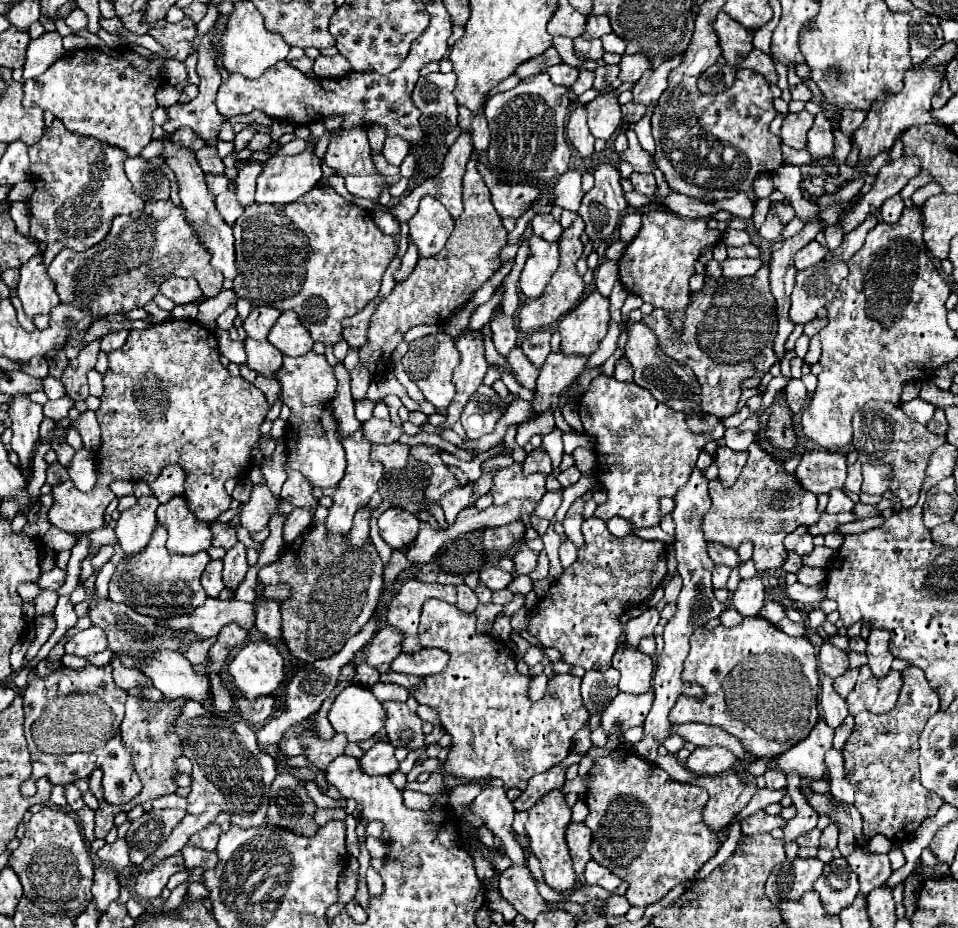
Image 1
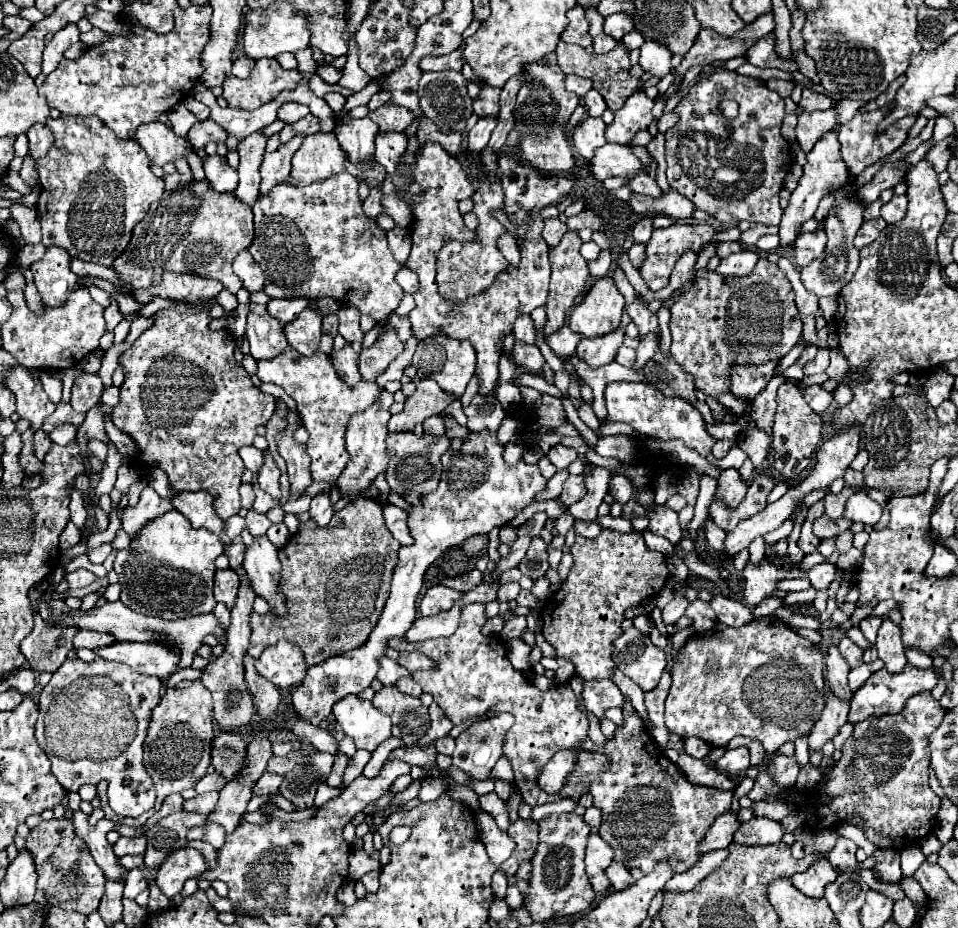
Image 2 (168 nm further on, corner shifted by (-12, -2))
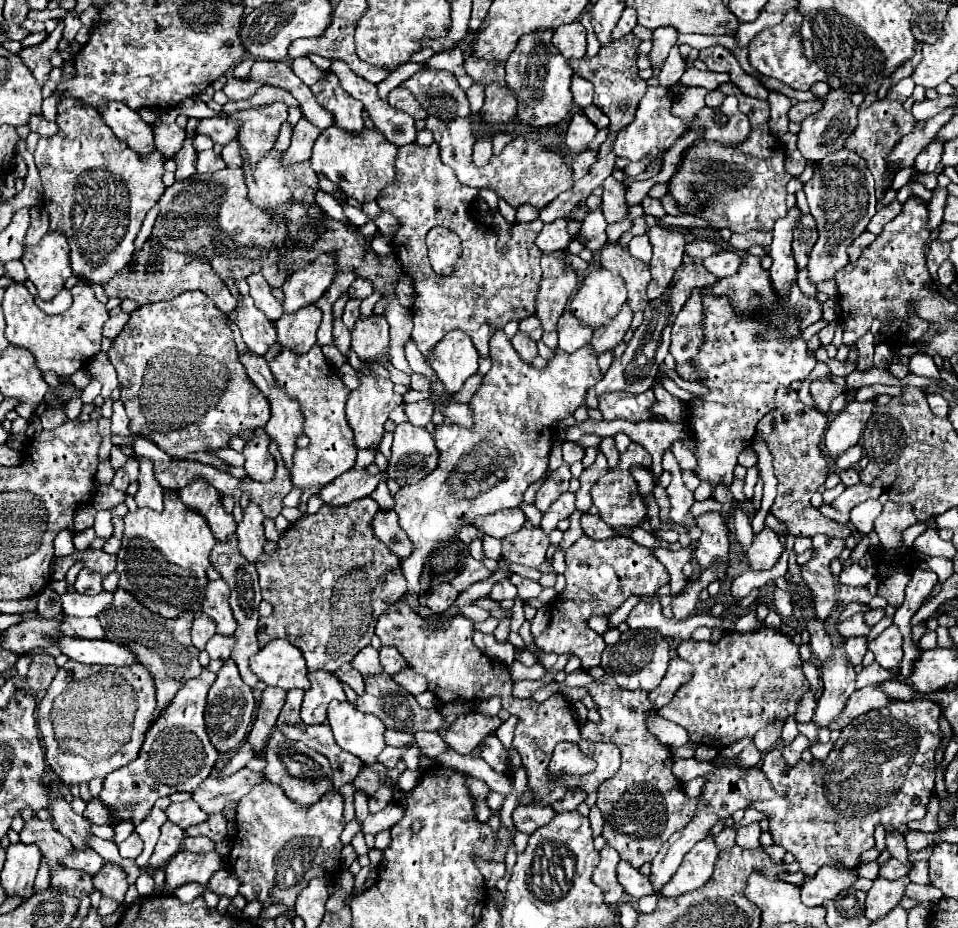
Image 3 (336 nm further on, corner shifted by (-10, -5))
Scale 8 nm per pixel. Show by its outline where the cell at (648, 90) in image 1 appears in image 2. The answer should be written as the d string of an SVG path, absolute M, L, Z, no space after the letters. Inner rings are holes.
M764 13L764 17L760 17L760 21L752 21L752 25L746 25L734 37L720 37L712 29L702 29L696 37L694 47L686 53L682 65L676 69L680 75L676 79L676 83L680 83L680 79L684 77L684 73L690 65L704 67L714 61L728 61L732 57L742 57L760 37L764 37L772 31L774 31L774 13Z

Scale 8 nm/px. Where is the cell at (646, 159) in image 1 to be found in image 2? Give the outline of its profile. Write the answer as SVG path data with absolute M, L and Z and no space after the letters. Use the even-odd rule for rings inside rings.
M606 143L596 149L596 157L590 161L590 171L598 181L606 177L634 177L642 171L642 163L634 157L630 147Z

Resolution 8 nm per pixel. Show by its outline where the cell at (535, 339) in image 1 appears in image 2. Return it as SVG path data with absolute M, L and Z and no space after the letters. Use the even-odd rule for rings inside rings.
M568 325L560 327L556 333L548 335L548 345L550 349L558 355L558 357L570 357L576 353L576 345L580 343L580 335L572 333L572 329L568 329Z

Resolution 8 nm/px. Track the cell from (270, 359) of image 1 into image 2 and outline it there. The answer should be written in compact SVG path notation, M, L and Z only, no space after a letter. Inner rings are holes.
M250 303L246 339L250 343L250 353L256 361L278 357L288 345L280 323L272 315L268 315L266 305L256 303Z

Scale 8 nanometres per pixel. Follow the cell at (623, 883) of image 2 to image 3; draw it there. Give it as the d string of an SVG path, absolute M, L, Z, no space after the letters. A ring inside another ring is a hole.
M624 860L618 862L618 882L622 884L624 892L636 900L640 900L646 894L654 894L654 890L650 888L650 880L648 876L642 876L636 868L632 868L630 864L626 864Z

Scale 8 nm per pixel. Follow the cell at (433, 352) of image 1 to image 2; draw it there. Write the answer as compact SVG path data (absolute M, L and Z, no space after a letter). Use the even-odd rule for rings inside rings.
M444 335L430 337L430 339L418 343L412 365L420 371L422 377L434 379L444 391L454 393L454 397L460 399L464 389L466 389L466 385L468 385L468 381L474 375L474 369L476 369L476 351L474 351L470 341L450 339L450 337L444 337Z

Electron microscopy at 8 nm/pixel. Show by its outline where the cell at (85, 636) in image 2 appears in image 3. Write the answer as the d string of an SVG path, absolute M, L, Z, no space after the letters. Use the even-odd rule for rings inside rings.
M64 616L62 634L72 638L106 638L104 628L96 618L70 618Z

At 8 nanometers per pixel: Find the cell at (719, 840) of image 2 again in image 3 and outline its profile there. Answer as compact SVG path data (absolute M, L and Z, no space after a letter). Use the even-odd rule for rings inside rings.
M700 840L684 858L678 872L670 878L666 888L662 888L664 896L680 896L682 892L692 892L700 888L706 880L710 880L714 862L720 854L720 848L714 840Z

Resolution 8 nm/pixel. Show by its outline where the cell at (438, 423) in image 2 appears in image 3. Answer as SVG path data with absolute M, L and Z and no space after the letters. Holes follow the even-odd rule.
M422 400L422 402L416 402L416 404L406 404L408 422L414 424L414 426L420 426L420 428L426 428L426 424L432 420L432 412L434 412L432 400Z

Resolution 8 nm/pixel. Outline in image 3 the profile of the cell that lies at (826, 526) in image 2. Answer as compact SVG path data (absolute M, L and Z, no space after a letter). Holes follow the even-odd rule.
M778 388L776 390L776 408L770 410L760 422L758 432L768 442L772 456L774 456L774 472L778 478L778 496L770 508L770 514L780 518L788 524L788 532L794 536L816 536L816 534L828 534L834 538L848 538L850 532L846 532L846 526L836 524L828 518L824 518L816 508L810 506L812 494L818 490L818 486L824 484L828 476L828 462L822 454L822 436L826 430L826 414L818 412L812 406L806 406L800 402L798 392L792 388Z

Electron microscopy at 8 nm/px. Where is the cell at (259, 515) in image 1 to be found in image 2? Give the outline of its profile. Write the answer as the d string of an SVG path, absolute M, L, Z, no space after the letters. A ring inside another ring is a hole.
M264 451L264 463L262 463L260 471L258 471L260 489L266 491L268 495L272 495L274 499L280 499L282 495L280 495L280 483L278 483L278 479L280 479L280 469L274 463L272 455L268 451Z

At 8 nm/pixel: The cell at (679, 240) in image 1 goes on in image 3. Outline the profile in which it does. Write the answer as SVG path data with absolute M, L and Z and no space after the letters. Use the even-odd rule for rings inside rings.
M652 226L648 230L648 236L650 236L654 254L648 264L652 280L646 288L646 294L650 300L654 300L666 290L676 268L682 264L686 242L684 242L682 234L676 234L676 232L672 234L670 230L666 230L662 226Z

